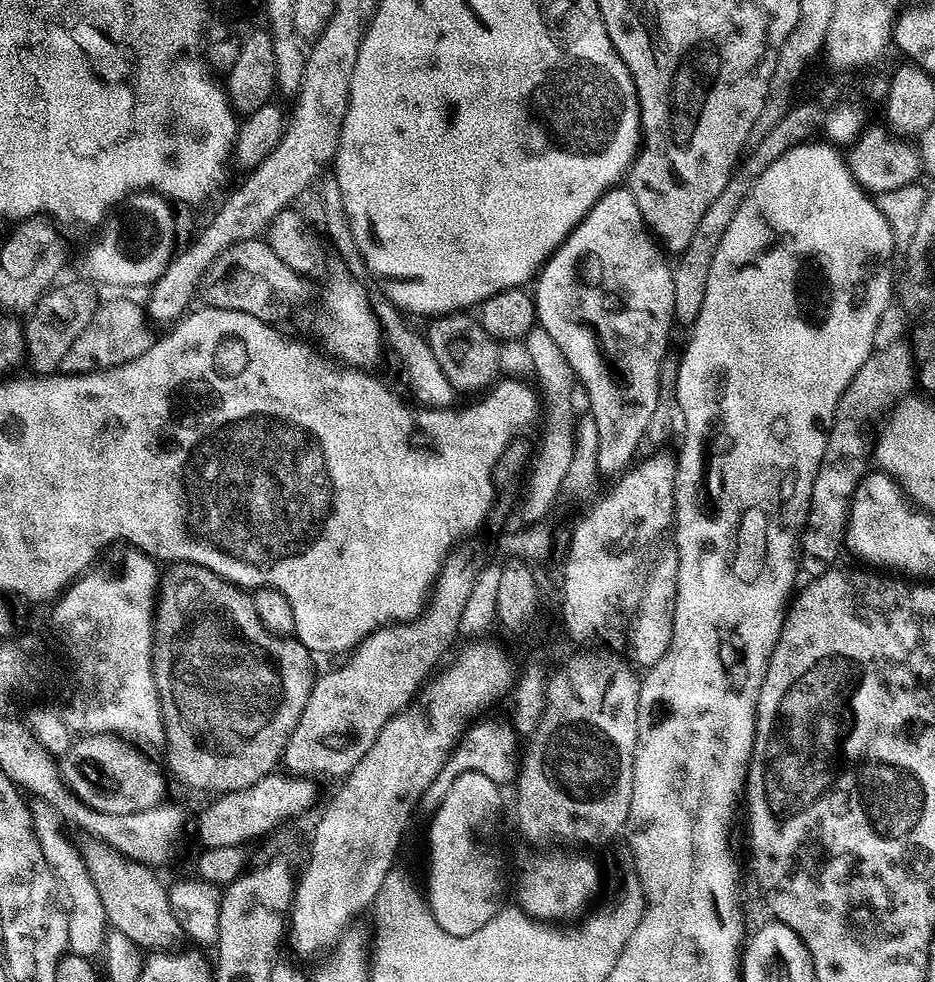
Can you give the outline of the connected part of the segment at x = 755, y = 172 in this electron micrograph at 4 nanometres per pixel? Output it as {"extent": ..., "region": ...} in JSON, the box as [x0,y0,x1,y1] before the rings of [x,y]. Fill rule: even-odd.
{"extent":[673,154,763,328],"region":[[[746,154],[741,162],[737,165],[737,169],[733,176],[726,184],[726,189],[715,198],[710,204],[702,219],[698,222],[698,229],[694,232],[693,238],[679,255],[679,262],[673,267],[674,278],[674,298],[675,298],[675,314],[673,319],[684,328],[690,328],[697,320],[698,312],[702,308],[702,298],[705,297],[706,280],[709,277],[710,262],[713,261],[714,252],[718,248],[718,242],[722,240],[722,236],[726,232],[730,219],[738,210],[738,206],[745,200],[746,194],[753,188],[754,182],[761,176],[763,169],[756,168],[756,164],[752,164],[752,157]]]}

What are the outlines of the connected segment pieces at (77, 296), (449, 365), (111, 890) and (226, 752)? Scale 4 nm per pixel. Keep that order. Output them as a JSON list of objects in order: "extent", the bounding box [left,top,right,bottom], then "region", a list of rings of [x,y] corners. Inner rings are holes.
[{"extent":[24,279,98,373],"region":[[[79,279],[72,280],[69,284],[57,283],[50,287],[27,313],[29,316],[24,324],[24,345],[26,360],[27,363],[32,363],[33,373],[55,373],[59,369],[62,358],[74,343],[74,338],[85,329],[90,318],[94,318],[98,307],[95,292],[97,289],[87,279]]]},{"extent":[426,314,500,393],"region":[[[449,314],[447,316],[437,316],[431,321],[432,324],[426,331],[426,339],[430,346],[430,350],[434,352],[434,358],[438,360],[438,365],[442,366],[442,371],[446,374],[446,378],[450,380],[452,386],[457,393],[477,392],[483,393],[496,383],[500,372],[500,352],[497,341],[492,339],[490,334],[486,334],[486,330],[480,325],[479,319],[472,314]]]},{"extent":[79,838,182,950],"region":[[[97,838],[89,839],[89,844],[79,845],[80,853],[84,856],[86,870],[90,870],[90,878],[94,878],[94,887],[98,890],[98,898],[102,898],[102,910],[106,910],[106,918],[109,925],[119,935],[130,938],[135,944],[139,944],[144,950],[160,950],[170,946],[176,935],[180,936],[182,929],[180,921],[176,919],[176,911],[170,906],[168,888],[158,877],[153,869],[146,864],[140,864],[137,860],[131,860],[129,856],[124,856],[117,848],[111,844],[104,843]]]},{"extent":[152,560,314,794],"region":[[[189,560],[172,562],[163,569],[158,580],[158,595],[154,609],[152,625],[152,677],[160,695],[160,718],[164,721],[163,739],[168,739],[168,764],[173,772],[181,776],[192,788],[209,788],[212,794],[242,790],[268,773],[275,773],[282,760],[282,753],[288,745],[290,734],[298,726],[302,718],[302,710],[306,710],[306,702],[310,698],[310,690],[314,683],[312,672],[313,653],[305,650],[299,643],[287,644],[287,639],[272,632],[258,618],[258,610],[254,610],[251,595],[245,589],[231,581],[211,572],[206,566],[192,564]]]}]

